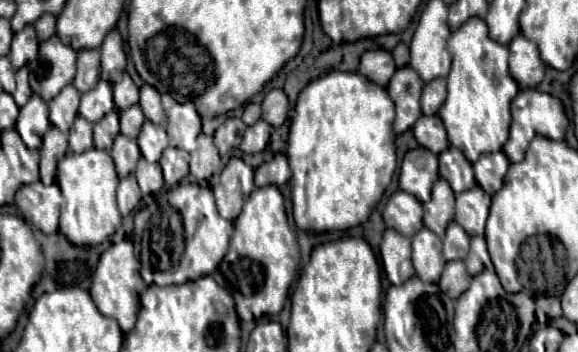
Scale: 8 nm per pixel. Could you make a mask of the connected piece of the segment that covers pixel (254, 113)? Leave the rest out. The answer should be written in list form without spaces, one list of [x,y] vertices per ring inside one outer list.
[[[247,104],[243,110],[243,122],[247,126],[253,126],[253,122],[257,122],[261,118],[261,106],[259,104]]]

